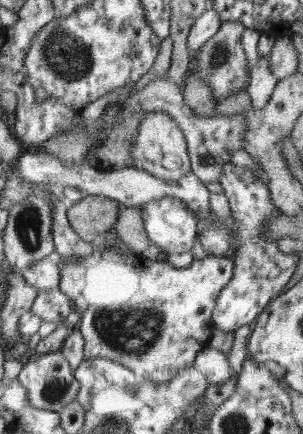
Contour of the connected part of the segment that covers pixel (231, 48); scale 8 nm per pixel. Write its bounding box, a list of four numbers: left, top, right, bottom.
[191,21,250,99]

